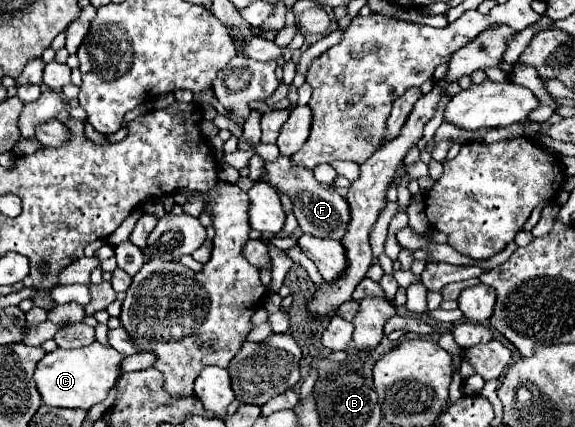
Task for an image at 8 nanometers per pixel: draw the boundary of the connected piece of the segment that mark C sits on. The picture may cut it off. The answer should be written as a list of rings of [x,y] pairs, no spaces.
[[[98,341],[80,349],[56,349],[52,353],[46,353],[34,373],[42,401],[52,407],[72,407],[88,411],[92,405],[102,403],[108,397],[110,389],[116,385],[118,377],[122,375],[122,359],[124,355]]]

